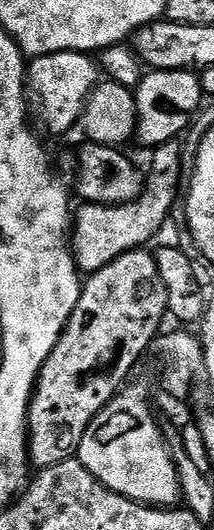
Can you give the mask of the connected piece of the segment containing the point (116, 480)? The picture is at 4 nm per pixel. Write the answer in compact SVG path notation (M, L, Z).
M142 385L125 387L90 422L78 459L110 490L141 502L176 502L180 483L161 425L156 425L148 392Z

